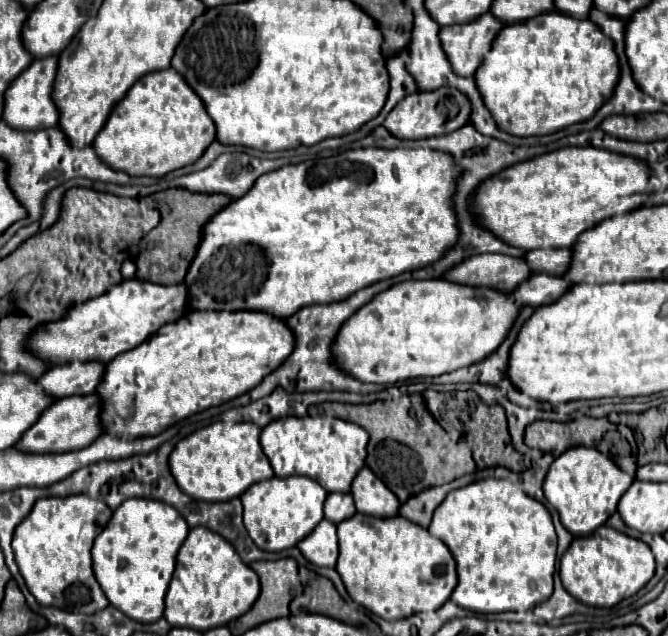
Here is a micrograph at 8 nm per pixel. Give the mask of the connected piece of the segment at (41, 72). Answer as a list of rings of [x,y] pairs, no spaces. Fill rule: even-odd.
[[[58,55],[36,59],[24,73],[20,73],[6,91],[4,115],[2,119],[14,127],[24,131],[34,131],[40,127],[54,127],[58,125],[60,111],[56,111],[56,103],[52,103],[52,79],[56,79],[56,59]]]

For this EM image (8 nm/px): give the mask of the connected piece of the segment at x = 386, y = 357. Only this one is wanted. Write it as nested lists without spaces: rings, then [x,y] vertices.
[[[444,279],[404,281],[378,293],[354,313],[340,329],[332,353],[340,369],[364,383],[398,383],[412,377],[436,377],[492,355],[506,339],[518,313],[520,305],[512,299],[512,293],[488,291],[488,287],[460,287],[460,283],[444,283]]]

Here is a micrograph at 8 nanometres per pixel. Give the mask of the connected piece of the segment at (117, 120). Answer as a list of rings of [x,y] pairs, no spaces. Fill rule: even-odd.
[[[152,71],[152,75],[144,75],[140,83],[136,83],[128,95],[114,107],[104,131],[96,135],[94,149],[100,159],[104,159],[112,169],[126,171],[128,175],[148,175],[148,177],[164,177],[166,173],[196,163],[208,145],[216,139],[216,125],[212,123],[210,115],[204,111],[204,103],[200,97],[184,83],[184,77],[176,71]]]

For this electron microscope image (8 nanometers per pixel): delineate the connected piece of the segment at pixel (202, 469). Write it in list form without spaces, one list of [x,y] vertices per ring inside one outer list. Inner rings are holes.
[[[212,423],[180,439],[170,453],[172,475],[178,487],[202,501],[228,501],[240,497],[250,485],[272,479],[274,471],[260,447],[260,427],[254,423]],[[224,493],[224,495],[208,495]]]

